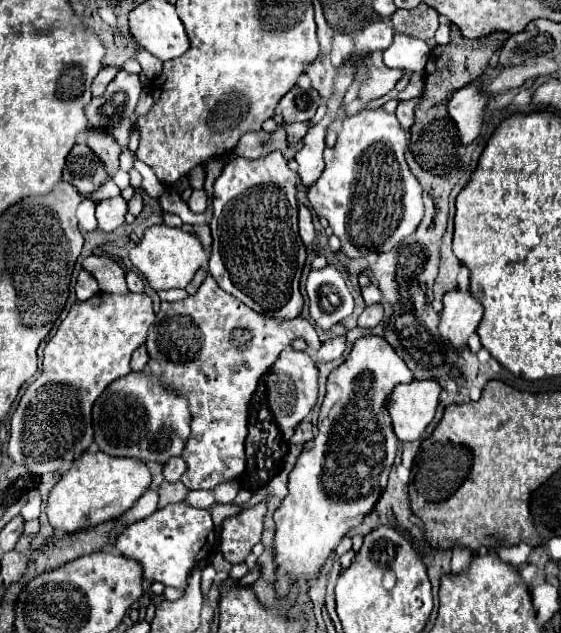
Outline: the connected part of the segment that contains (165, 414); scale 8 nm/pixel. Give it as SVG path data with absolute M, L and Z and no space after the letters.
M128 374L118 378L104 390L92 410L94 442L110 456L154 460L164 464L172 456L180 456L190 434L188 402L172 390L160 386L160 380L150 374Z

